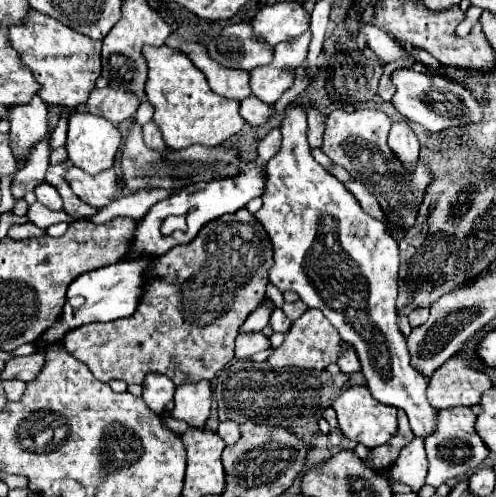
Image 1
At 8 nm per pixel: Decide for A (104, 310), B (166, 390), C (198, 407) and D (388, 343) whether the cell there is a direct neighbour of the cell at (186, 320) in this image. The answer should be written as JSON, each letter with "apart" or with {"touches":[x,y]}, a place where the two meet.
{"A":{"touches":[118,317]},"B":{"touches":[163,375]},"C":{"touches":[195,382]},"D":{"touches":[269,241]}}

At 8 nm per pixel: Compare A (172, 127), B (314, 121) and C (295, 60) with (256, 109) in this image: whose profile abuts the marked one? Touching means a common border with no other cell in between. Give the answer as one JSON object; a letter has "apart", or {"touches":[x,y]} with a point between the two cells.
{"A":{"touches":[239,112]},"B":"apart","C":{"touches":[261,100]}}

